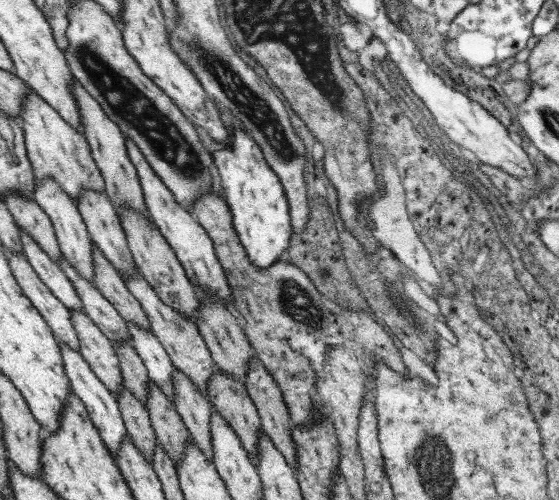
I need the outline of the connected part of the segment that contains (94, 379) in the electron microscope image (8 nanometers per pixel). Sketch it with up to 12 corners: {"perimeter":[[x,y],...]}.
{"perimeter":[[60,343],[64,371],[116,458],[128,432],[116,396]]}

